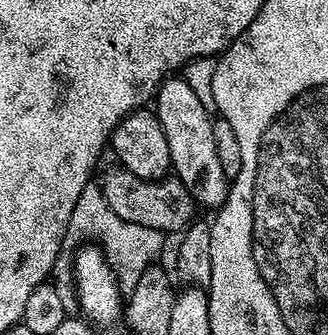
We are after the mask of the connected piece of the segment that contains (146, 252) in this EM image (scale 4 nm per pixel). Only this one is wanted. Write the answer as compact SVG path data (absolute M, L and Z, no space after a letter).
M88 184L81 192L81 200L77 200L77 208L73 208L73 216L69 220L67 238L75 241L75 244L88 242L98 246L107 257L107 263L115 274L115 281L123 292L130 292L137 285L145 268L156 265L158 258L155 257L162 252L165 241L162 230L147 228L117 216L117 212L113 212L113 208L105 200L102 189L95 184Z

